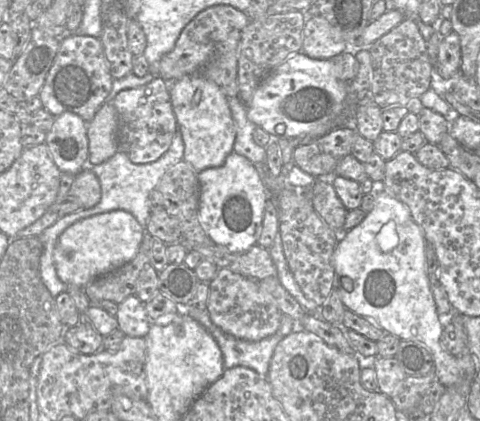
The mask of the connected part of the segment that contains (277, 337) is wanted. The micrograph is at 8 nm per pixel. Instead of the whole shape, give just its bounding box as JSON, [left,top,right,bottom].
[180,305,298,380]

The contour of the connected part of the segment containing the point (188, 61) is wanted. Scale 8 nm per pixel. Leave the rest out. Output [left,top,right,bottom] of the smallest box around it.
[159,5,249,97]

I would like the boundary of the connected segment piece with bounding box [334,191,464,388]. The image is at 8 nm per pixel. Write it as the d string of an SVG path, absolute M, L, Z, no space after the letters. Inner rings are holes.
M382 191L377 195L373 209L359 225L348 231L341 229L338 234L339 241L334 252L335 273L340 278L338 289L346 309L371 320L387 333L397 336L400 340L424 344L432 353L436 376L445 388L460 381L464 377L464 370L459 368L460 357L448 353L440 343L445 319L437 312L427 275L424 233L422 228L413 220L409 208L403 202ZM388 221L396 223L399 243L392 251L383 252L377 244L376 236ZM344 277L349 277L353 280L354 290L352 292L347 292L342 286Z

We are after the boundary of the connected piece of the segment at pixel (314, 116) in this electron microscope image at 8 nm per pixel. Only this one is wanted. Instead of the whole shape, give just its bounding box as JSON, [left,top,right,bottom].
[247,52,346,139]

